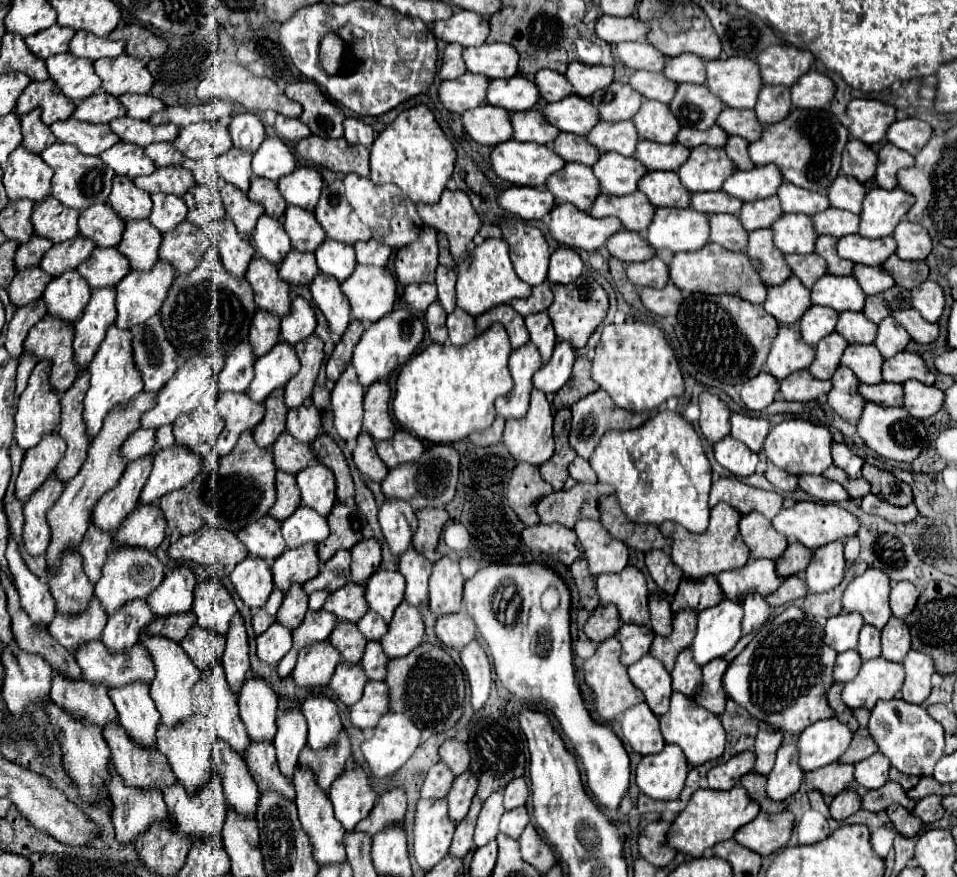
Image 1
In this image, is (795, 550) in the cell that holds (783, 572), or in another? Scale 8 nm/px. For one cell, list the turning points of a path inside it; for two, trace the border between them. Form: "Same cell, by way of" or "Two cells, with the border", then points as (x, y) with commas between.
Same cell, by way of (788, 561)

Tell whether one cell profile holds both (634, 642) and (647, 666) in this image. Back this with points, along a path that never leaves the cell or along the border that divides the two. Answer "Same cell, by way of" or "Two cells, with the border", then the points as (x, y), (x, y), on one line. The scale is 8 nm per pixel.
Two cells, with the border (627, 668), (630, 665), (636, 663), (636, 661), (642, 659), (642, 657), (645, 657), (647, 654), (649, 654)

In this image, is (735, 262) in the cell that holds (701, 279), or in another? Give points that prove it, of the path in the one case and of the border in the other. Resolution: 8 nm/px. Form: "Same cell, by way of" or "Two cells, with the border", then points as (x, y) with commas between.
Same cell, by way of (719, 277)

